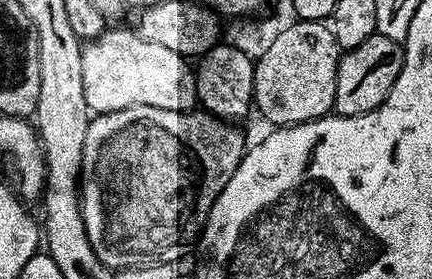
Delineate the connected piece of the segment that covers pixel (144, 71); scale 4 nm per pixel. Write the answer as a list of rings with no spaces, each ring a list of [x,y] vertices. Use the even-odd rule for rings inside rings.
[[[111,27],[95,40],[85,41],[80,58],[84,98],[91,113],[124,110],[128,106],[156,106],[160,110],[189,112],[198,104],[195,69],[176,50],[148,42],[137,31]]]

